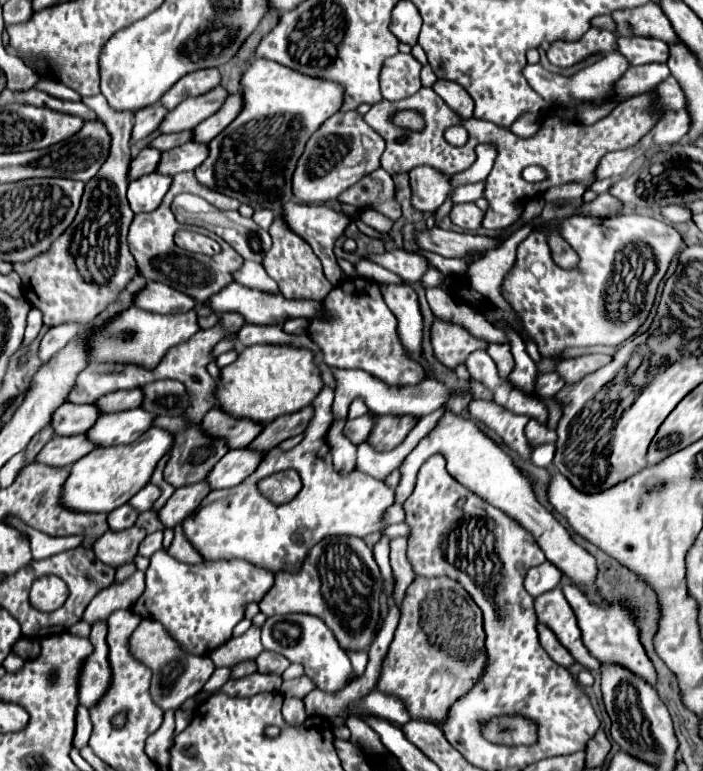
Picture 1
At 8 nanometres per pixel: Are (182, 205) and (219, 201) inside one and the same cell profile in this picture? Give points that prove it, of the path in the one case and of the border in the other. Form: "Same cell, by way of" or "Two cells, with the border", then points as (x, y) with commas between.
Two cells, with the border (184, 227), (180, 222), (177, 222), (171, 210), (173, 200), (182, 193), (200, 196), (209, 204), (222, 211), (238, 211)

